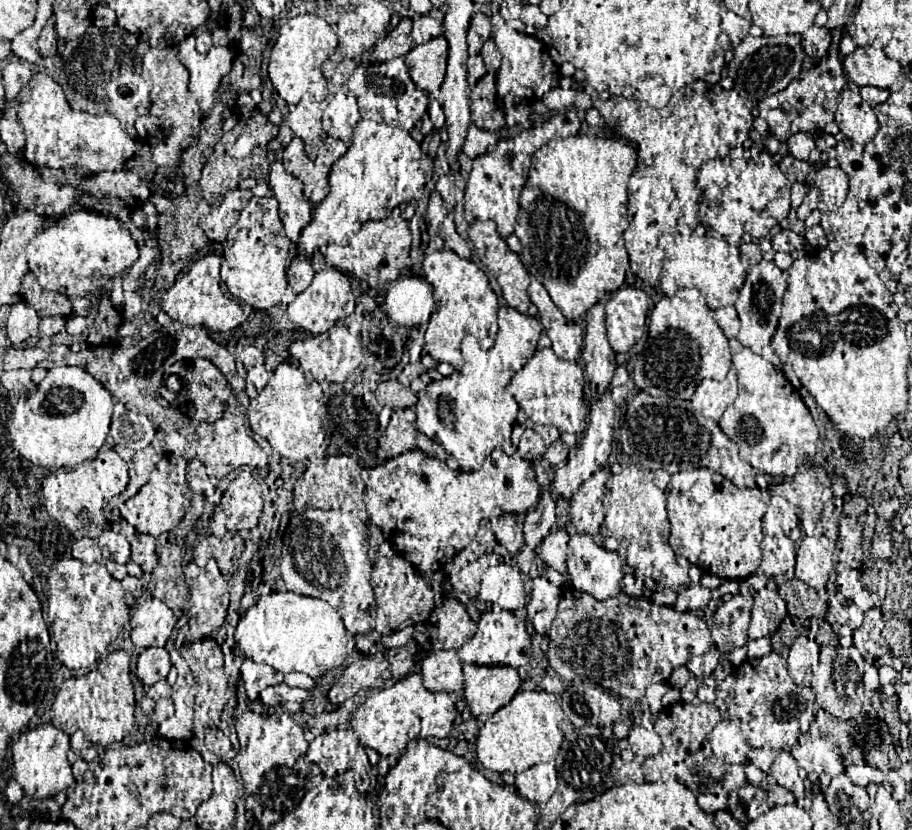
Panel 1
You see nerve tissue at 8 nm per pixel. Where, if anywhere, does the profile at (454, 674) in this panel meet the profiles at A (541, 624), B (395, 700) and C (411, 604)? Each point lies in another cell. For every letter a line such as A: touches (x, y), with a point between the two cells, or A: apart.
A: apart
B: touches (431, 691)
C: apart

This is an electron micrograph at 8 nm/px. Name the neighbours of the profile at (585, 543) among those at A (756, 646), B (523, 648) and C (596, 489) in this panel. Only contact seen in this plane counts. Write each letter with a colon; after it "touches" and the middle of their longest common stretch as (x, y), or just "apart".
A: apart
B: apart
C: touches (583, 532)

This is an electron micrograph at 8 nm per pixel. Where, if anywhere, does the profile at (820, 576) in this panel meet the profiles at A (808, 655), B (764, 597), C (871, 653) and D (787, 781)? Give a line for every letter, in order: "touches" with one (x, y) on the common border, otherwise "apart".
A: apart
B: apart
C: apart
D: apart

